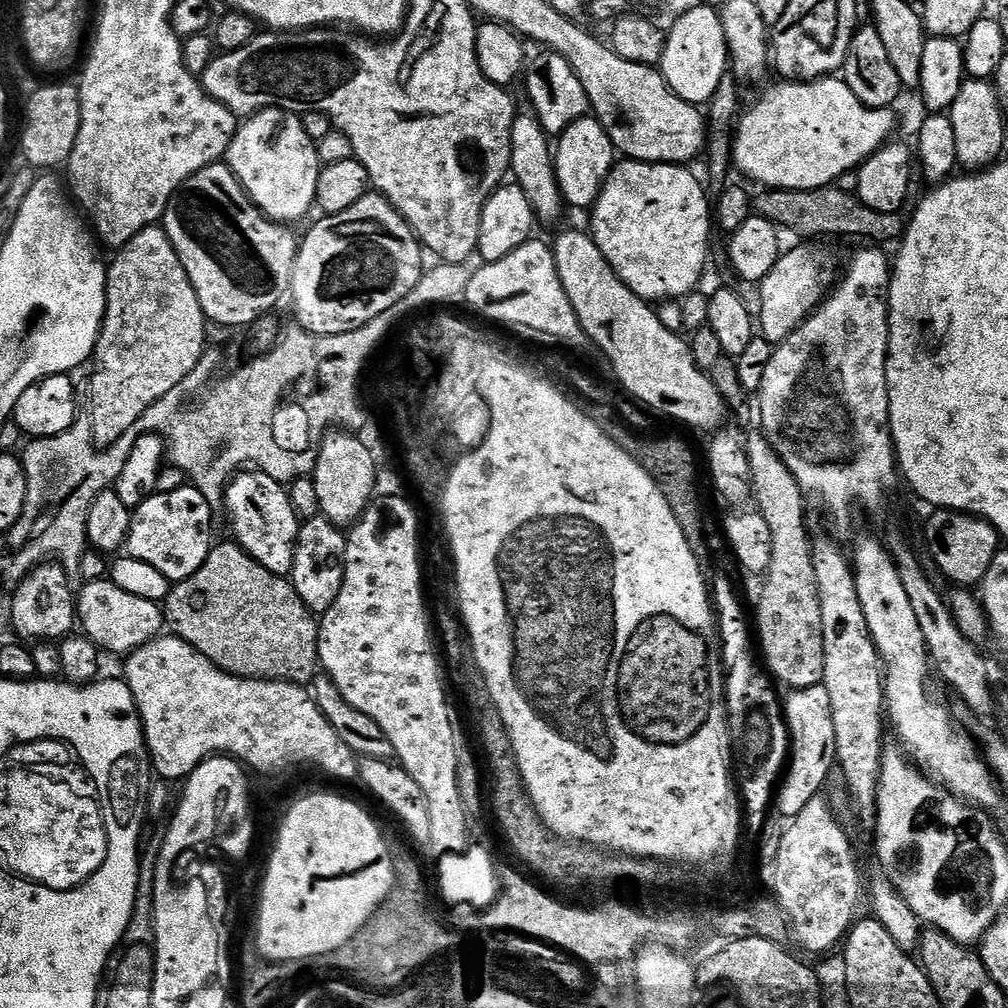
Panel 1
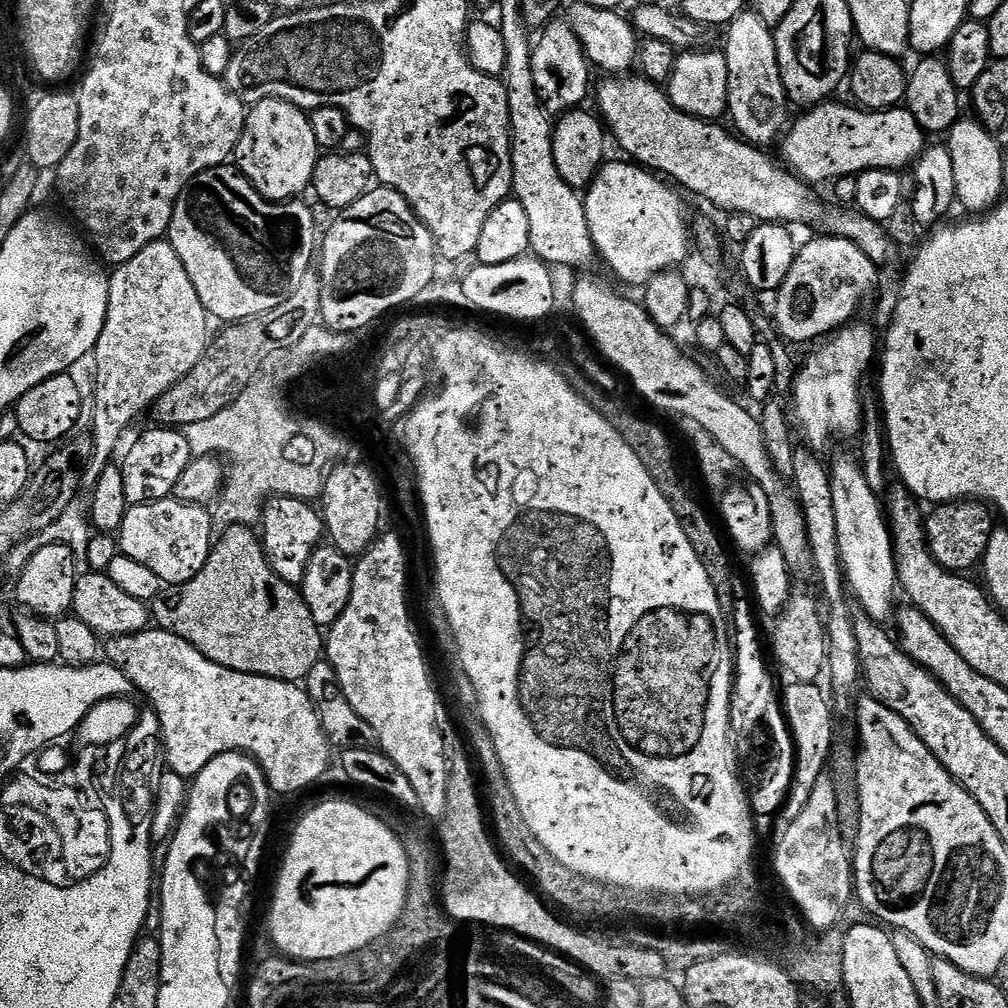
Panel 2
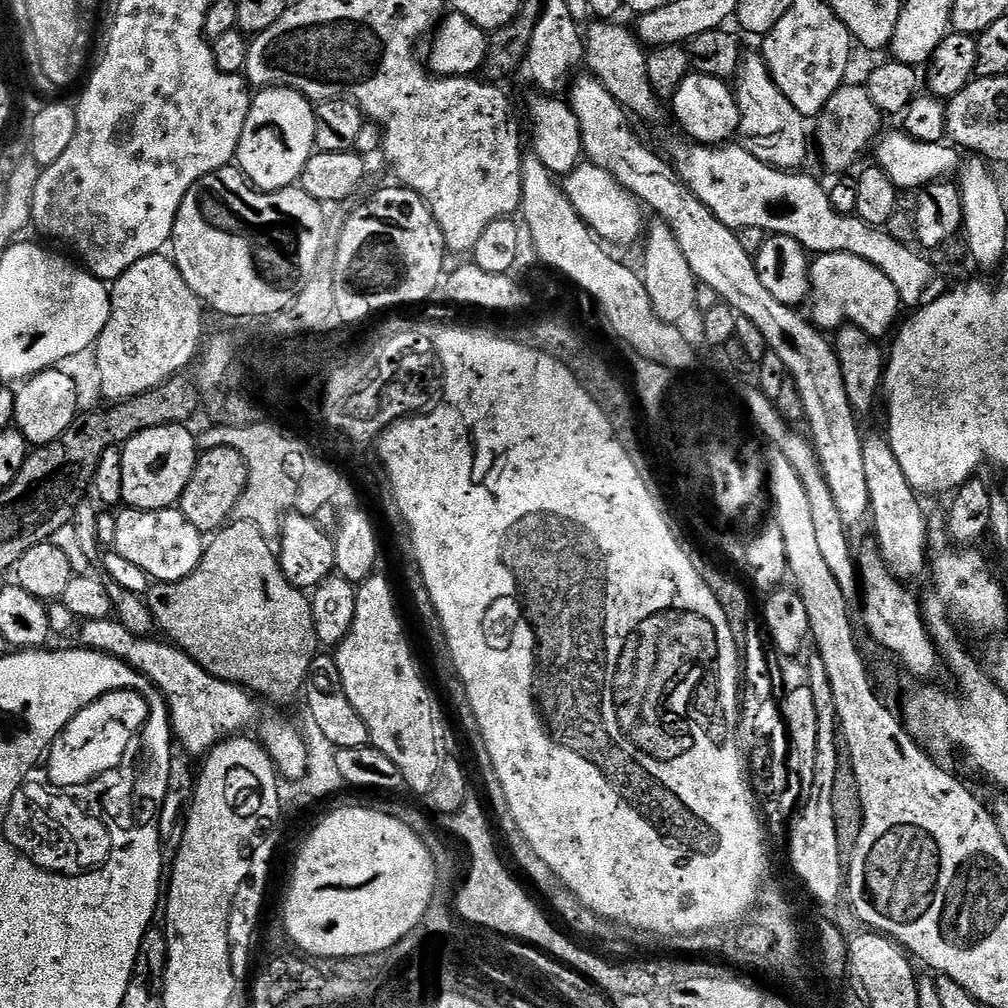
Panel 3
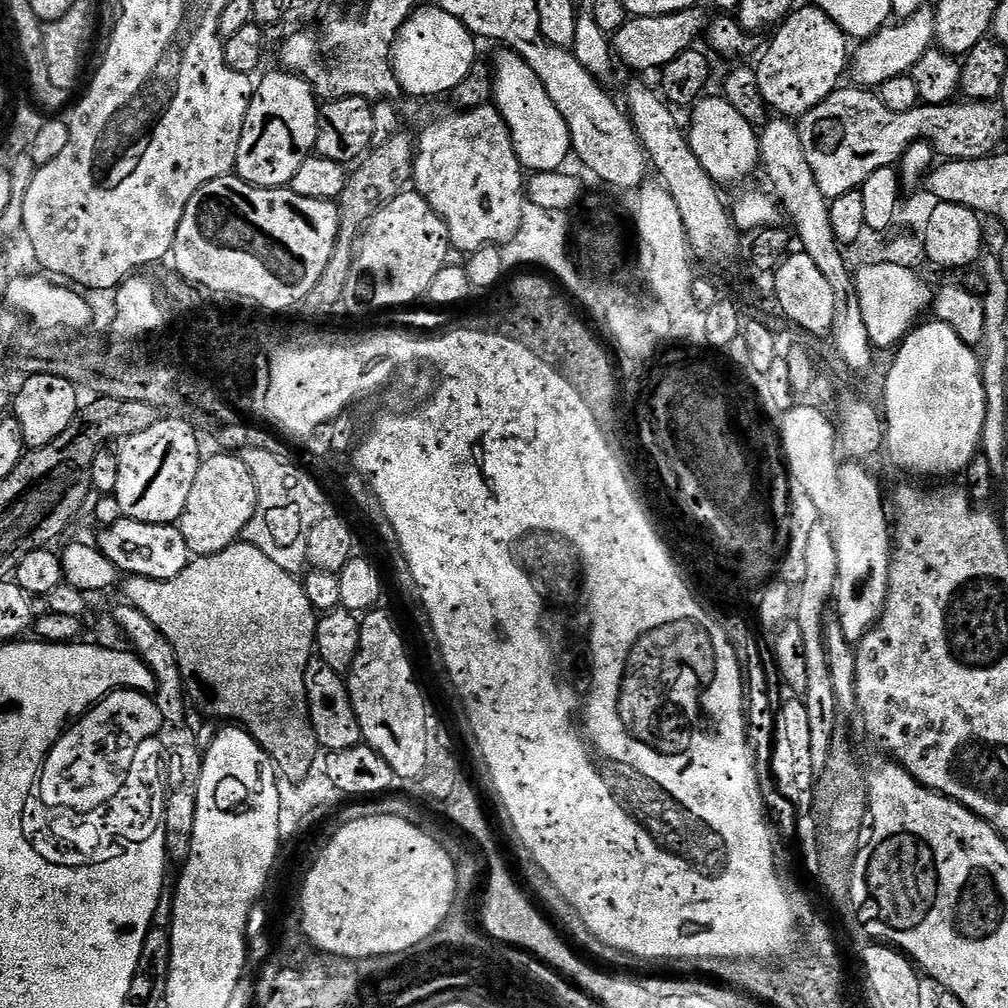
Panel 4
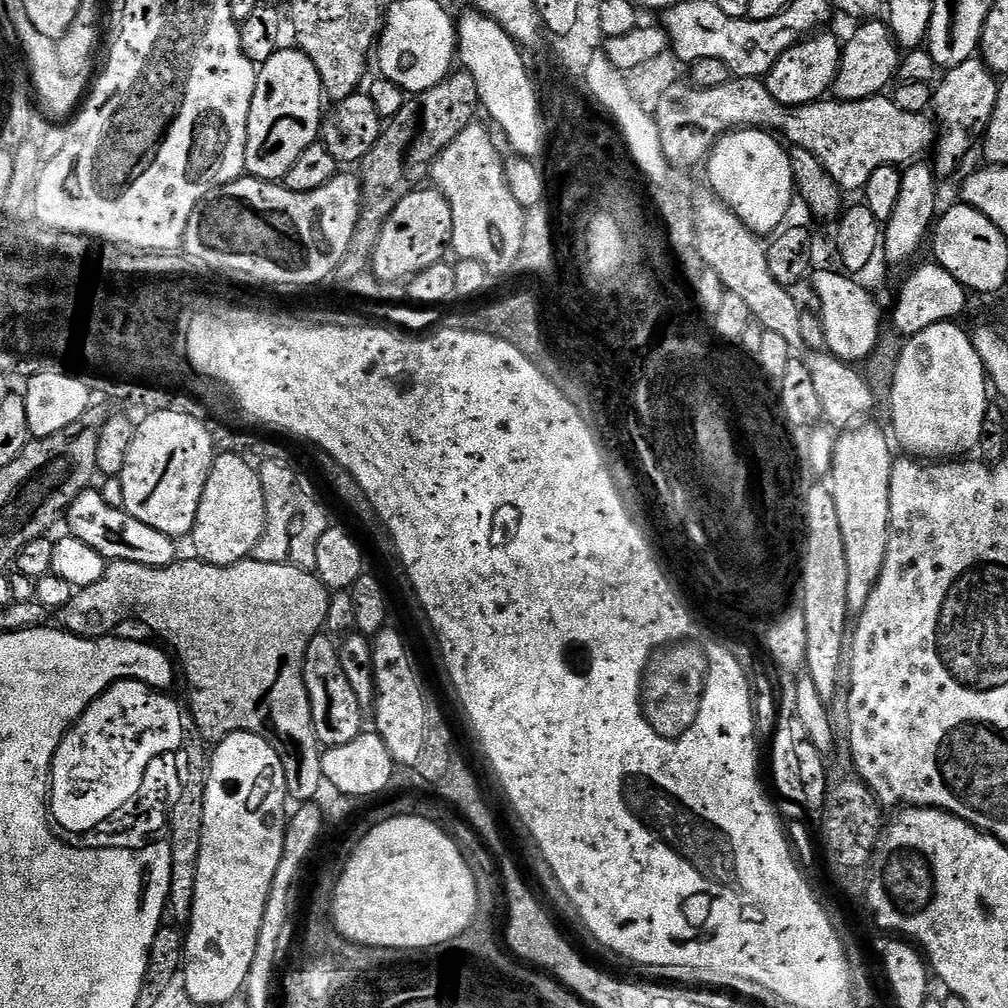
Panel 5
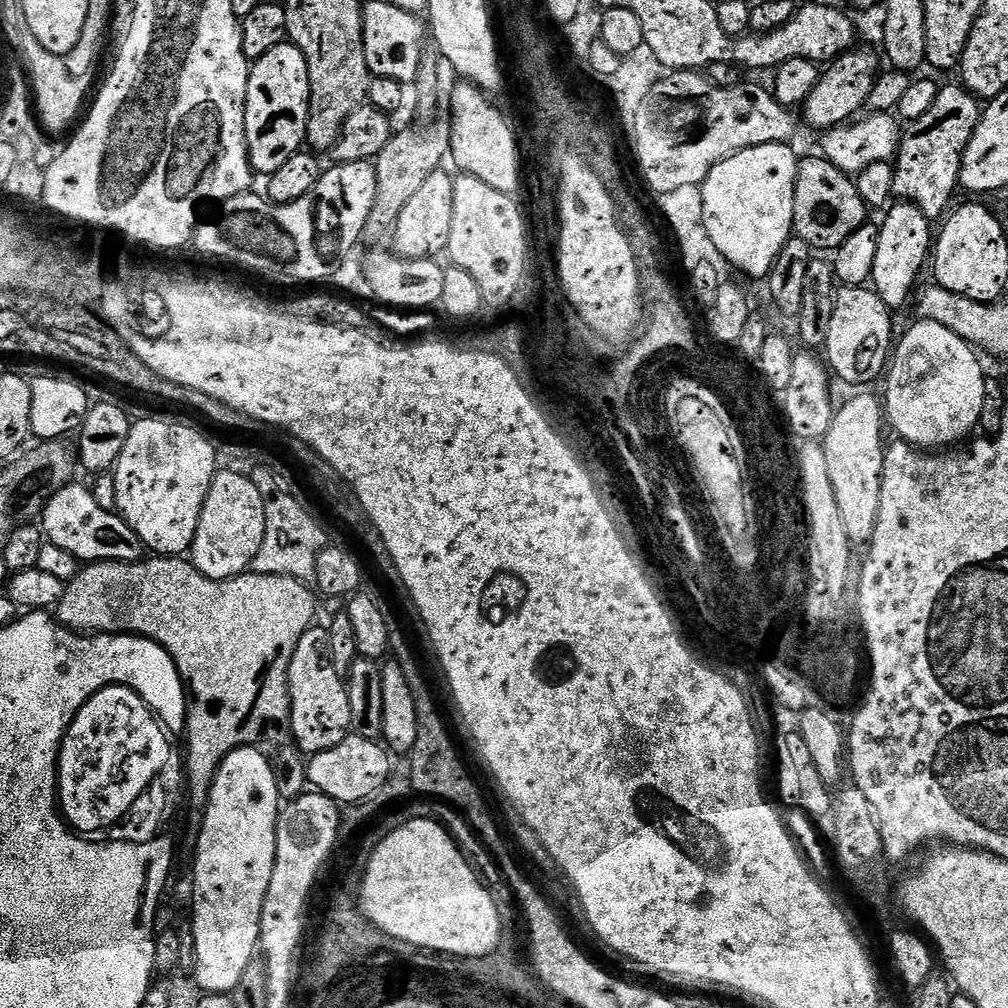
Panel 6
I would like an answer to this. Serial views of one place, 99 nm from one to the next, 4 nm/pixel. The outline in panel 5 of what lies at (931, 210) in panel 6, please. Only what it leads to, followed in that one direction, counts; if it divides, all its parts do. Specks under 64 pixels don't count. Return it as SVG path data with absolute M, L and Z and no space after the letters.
M973 58L949 68L943 76L935 85L932 97L932 108L934 113L936 112L934 124L938 129L938 135L934 140L934 153L936 152L934 168L940 174L954 171L967 158L972 143L975 140L977 143L978 137L988 127L994 114L994 102L998 102L1000 89L997 77L980 58Z

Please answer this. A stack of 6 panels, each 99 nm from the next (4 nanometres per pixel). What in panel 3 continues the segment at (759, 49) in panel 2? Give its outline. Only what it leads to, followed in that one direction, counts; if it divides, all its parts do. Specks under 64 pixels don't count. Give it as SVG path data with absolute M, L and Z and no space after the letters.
M748 51L741 55L739 68L734 77L734 95L736 104L739 106L739 130L737 132L738 140L742 148L758 158L759 161L766 162L775 168L784 171L795 171L801 169L803 162L808 154L808 134L806 132L807 117L804 117L800 111L791 105L790 100L786 98L772 76L769 74L769 68L765 64L761 53Z

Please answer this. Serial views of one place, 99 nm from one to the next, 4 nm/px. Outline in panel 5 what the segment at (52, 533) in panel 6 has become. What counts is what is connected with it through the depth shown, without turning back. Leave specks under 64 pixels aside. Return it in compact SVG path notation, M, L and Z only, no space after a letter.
M89 490L78 494L66 513L67 531L86 546L98 550L105 561L125 560L126 562L138 562L142 566L154 566L165 568L176 563L177 541L173 537L162 534L160 530L154 530L152 526L146 526L146 522L138 522L129 512L123 508L106 506L102 494L98 490Z

